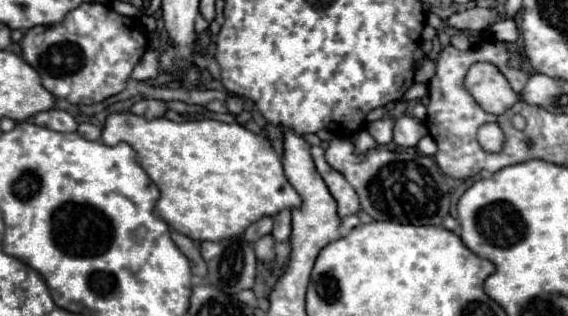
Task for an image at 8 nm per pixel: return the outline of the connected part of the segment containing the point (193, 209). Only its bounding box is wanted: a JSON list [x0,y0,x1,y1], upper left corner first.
[101,112,301,242]

